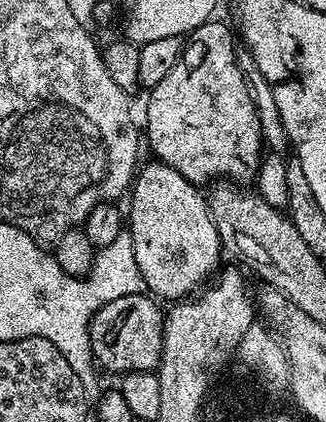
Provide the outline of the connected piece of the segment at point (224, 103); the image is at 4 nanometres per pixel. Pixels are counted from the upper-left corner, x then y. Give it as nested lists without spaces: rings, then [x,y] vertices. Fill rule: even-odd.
[[[215,22],[203,23],[186,36],[183,55],[177,65],[173,65],[173,69],[165,73],[165,81],[161,81],[161,85],[150,88],[145,143],[146,146],[147,143],[151,146],[151,151],[155,154],[152,156],[158,162],[177,169],[181,177],[193,184],[230,181],[236,185],[247,185],[250,184],[250,179],[252,182],[258,176],[259,165],[265,154],[261,121],[257,119],[253,97],[239,68],[236,36],[230,26],[227,28],[225,24]]]

